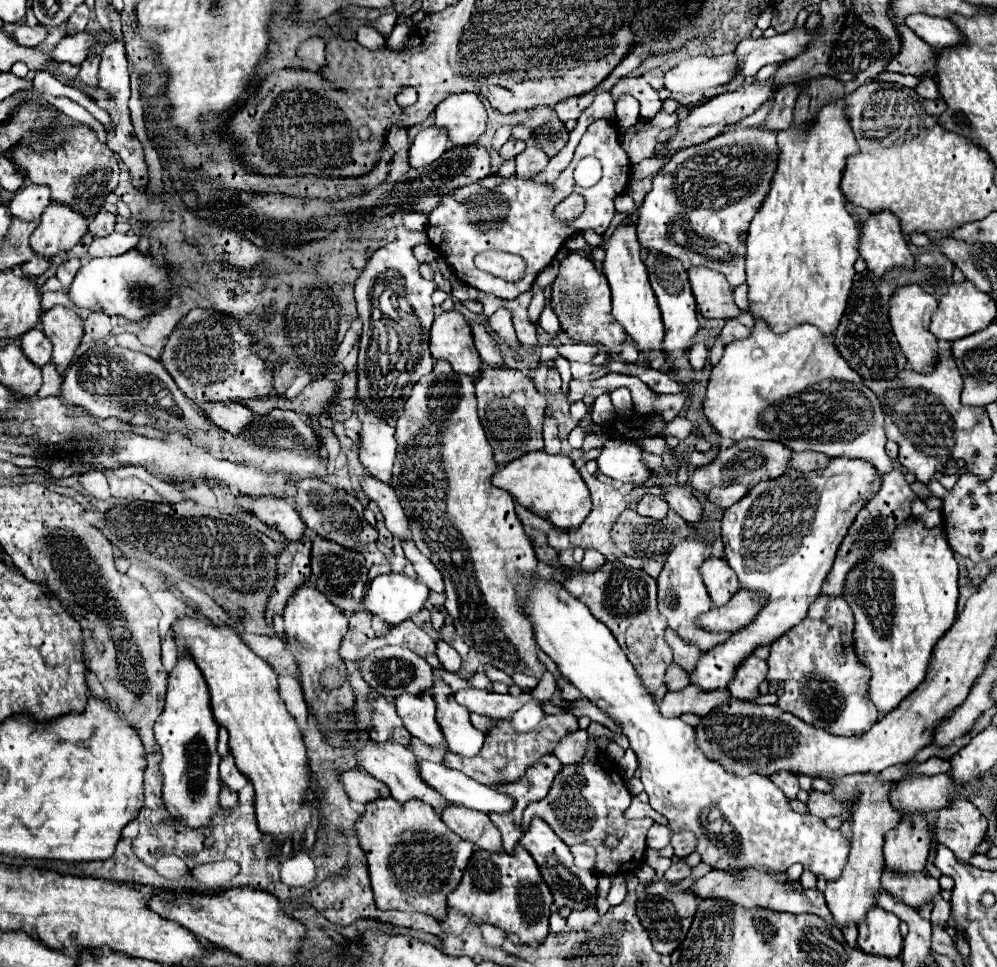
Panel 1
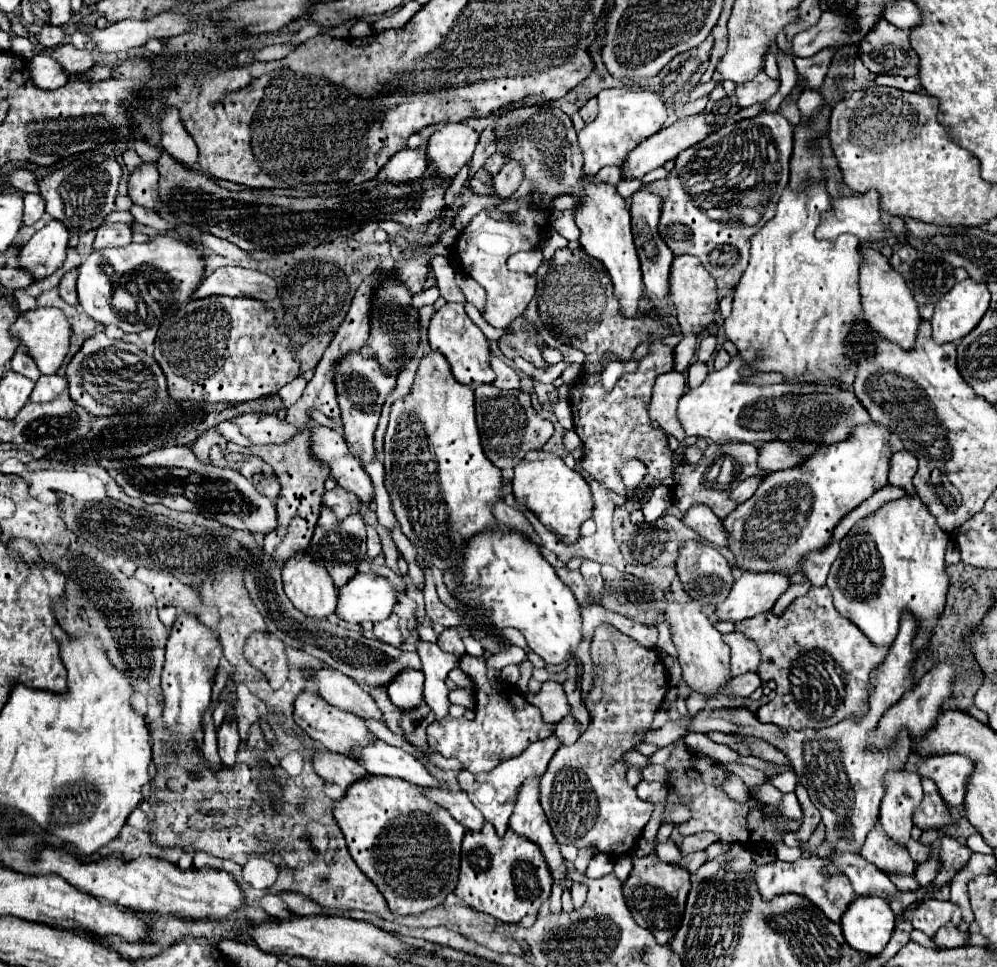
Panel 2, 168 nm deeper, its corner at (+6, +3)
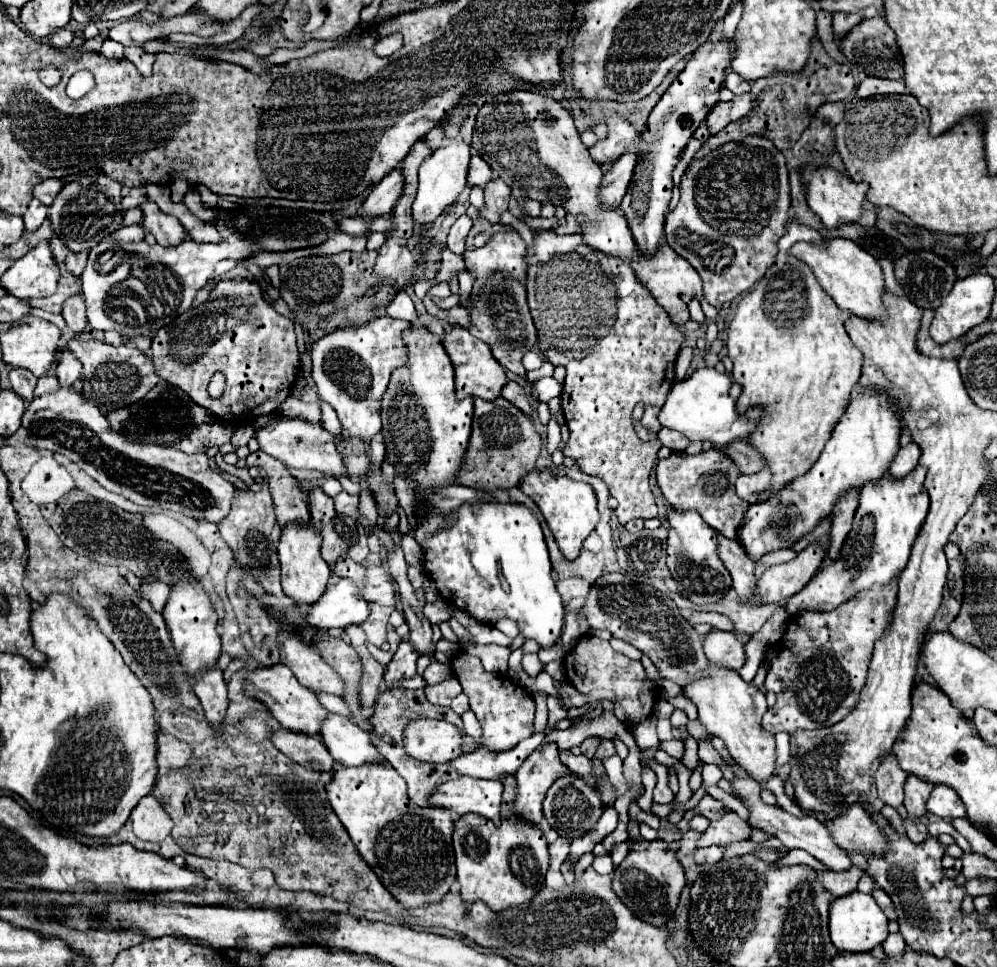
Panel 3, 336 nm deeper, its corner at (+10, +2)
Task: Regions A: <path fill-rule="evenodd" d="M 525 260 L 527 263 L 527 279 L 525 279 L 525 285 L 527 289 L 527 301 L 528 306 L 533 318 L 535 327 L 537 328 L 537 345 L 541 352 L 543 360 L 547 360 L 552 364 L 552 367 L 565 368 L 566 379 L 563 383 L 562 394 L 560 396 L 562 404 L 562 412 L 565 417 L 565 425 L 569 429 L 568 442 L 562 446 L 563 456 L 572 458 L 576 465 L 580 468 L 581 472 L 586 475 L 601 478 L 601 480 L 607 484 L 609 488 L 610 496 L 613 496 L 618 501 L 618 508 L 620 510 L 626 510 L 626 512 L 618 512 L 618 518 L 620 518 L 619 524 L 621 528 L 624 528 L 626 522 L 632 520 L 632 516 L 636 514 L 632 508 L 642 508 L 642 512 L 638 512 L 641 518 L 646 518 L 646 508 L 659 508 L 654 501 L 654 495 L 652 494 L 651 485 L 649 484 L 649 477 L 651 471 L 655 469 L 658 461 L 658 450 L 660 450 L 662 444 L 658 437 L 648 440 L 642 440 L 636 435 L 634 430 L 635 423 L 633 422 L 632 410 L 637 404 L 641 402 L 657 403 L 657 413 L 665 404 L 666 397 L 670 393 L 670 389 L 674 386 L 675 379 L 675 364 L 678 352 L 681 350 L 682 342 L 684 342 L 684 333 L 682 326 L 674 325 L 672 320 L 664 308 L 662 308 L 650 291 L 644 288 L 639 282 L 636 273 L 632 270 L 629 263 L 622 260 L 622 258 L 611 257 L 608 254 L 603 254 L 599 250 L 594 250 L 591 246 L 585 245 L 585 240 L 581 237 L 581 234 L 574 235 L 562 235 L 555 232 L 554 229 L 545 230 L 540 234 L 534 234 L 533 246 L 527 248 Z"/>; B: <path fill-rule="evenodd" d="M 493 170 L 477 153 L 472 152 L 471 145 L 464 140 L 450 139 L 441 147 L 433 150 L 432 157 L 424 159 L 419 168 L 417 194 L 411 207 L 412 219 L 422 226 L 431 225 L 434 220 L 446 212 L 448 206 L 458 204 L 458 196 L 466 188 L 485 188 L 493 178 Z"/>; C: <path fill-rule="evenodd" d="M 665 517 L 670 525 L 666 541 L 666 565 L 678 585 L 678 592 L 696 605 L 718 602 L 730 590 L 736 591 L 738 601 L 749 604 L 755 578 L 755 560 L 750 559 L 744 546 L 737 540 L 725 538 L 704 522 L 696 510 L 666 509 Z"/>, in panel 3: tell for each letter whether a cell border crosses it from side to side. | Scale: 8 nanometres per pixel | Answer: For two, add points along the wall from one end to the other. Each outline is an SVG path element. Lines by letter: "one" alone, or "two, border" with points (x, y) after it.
A: one
B: two, border (472, 152), (467, 167), (467, 183)
C: two, border (717, 533), (716, 552), (729, 574), (731, 586)

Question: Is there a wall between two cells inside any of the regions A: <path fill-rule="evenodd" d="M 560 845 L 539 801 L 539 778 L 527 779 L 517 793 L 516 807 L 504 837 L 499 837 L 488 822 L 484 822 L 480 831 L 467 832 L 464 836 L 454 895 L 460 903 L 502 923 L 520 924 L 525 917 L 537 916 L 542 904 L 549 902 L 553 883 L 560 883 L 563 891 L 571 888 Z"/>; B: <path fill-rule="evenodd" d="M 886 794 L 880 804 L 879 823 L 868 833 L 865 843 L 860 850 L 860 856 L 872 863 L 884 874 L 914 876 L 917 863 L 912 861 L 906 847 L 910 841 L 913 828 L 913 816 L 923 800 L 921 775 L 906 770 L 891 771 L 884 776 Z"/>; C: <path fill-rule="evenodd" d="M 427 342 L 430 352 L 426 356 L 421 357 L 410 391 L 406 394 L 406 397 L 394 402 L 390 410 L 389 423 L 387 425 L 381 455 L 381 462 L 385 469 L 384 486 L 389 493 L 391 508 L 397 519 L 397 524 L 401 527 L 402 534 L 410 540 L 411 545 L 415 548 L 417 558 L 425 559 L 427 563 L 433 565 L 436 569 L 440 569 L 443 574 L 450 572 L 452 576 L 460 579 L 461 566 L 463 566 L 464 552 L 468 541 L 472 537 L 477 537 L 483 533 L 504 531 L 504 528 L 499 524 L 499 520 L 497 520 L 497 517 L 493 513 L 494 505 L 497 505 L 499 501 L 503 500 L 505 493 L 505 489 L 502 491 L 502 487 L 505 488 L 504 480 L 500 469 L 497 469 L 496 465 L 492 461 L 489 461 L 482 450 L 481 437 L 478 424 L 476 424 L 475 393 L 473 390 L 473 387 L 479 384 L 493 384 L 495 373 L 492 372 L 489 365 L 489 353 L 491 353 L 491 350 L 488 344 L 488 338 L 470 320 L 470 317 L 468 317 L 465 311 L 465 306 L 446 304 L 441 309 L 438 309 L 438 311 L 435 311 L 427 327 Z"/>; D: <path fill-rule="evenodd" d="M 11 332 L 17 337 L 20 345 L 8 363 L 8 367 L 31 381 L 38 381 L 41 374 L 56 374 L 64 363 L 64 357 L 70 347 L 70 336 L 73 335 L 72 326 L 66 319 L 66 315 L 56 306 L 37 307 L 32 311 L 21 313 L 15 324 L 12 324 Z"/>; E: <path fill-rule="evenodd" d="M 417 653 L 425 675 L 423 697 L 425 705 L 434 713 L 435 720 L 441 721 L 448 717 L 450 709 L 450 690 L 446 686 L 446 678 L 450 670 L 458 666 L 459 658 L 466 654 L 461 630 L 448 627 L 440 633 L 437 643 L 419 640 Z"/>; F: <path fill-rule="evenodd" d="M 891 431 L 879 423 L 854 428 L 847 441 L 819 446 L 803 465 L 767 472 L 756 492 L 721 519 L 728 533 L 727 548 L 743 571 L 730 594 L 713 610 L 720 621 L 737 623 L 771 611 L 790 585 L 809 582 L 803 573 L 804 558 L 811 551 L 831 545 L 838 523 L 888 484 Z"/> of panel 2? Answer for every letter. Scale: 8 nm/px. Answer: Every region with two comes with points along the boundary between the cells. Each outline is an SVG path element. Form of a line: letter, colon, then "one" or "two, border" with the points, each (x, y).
A: two, border (509, 827), (513, 832), (529, 839), (539, 849), (553, 882)
B: two, border (879, 822), (885, 834), (905, 848)
C: two, border (430, 351), (438, 352), (447, 361), (451, 374), (460, 383), (472, 387)
D: two, border (20, 345), (35, 362), (40, 374)
E: two, border (436, 644), (445, 652), (450, 652), (458, 658)
F: two, border (744, 572), (782, 572), (790, 584)

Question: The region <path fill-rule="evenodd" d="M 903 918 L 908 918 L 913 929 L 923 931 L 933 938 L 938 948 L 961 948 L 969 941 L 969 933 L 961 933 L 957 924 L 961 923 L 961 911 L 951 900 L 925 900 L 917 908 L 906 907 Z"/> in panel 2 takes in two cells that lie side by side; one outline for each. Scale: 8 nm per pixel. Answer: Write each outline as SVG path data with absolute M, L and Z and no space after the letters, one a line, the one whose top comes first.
M938 899L925 900L917 908L906 907L903 918L908 918L913 929L923 931L928 937L935 937L940 927L944 924L961 923L961 911L951 900L939 901Z
M949 923L940 927L939 933L933 937L938 948L961 948L965 947L969 941L969 933L961 933L957 924Z

